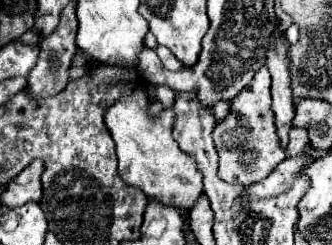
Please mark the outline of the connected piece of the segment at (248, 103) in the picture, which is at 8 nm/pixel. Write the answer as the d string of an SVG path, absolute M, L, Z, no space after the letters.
M266 67L256 71L252 87L242 89L242 93L238 93L234 101L230 101L230 113L226 115L226 119L216 123L212 137L220 157L218 177L232 185L258 183L286 159L286 153L280 147L274 129L274 115L270 109L270 73Z

